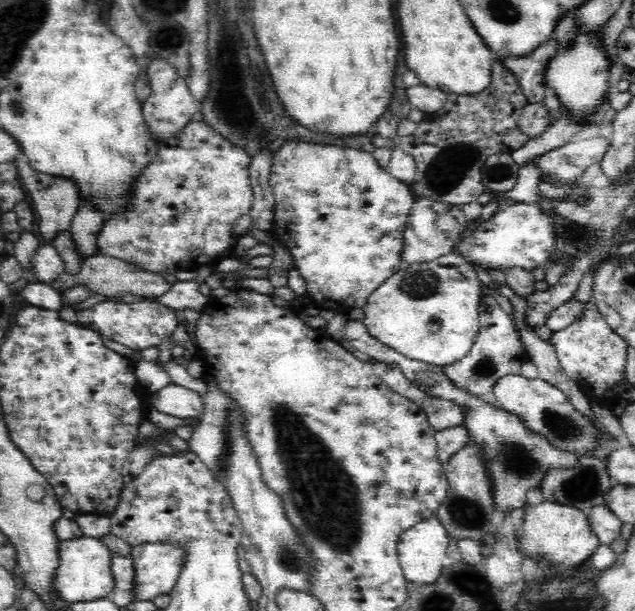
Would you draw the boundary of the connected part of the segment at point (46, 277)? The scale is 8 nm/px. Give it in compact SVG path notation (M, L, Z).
M43 242L31 258L31 270L40 283L49 283L65 273L65 262L51 243Z

